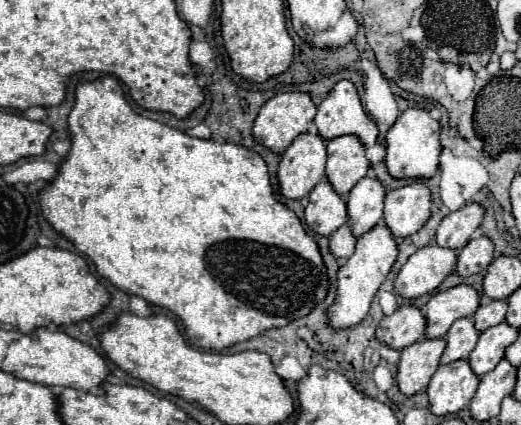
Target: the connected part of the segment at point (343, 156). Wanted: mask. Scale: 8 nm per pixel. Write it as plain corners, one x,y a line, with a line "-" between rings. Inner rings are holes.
354,134
328,140
326,176
340,196
346,196
370,172
366,148

